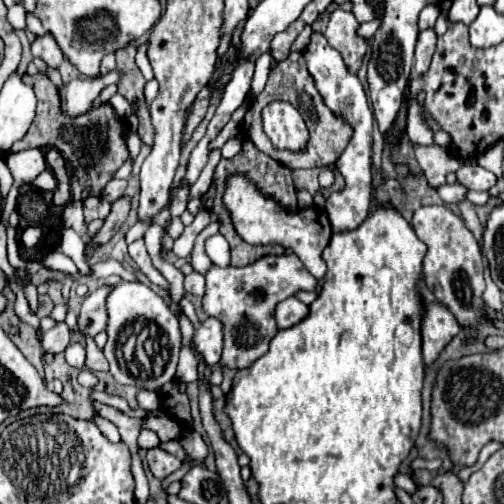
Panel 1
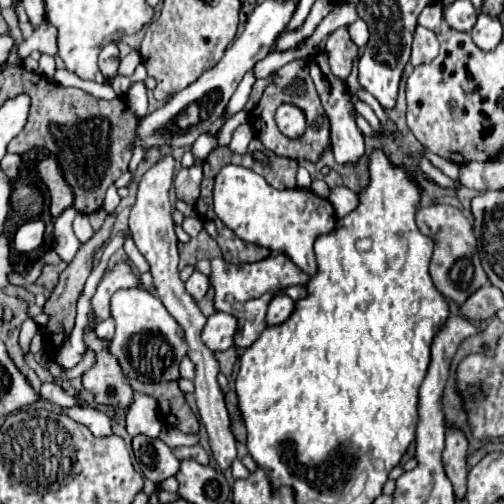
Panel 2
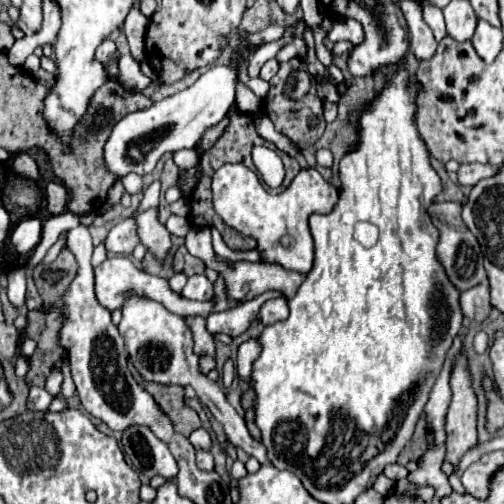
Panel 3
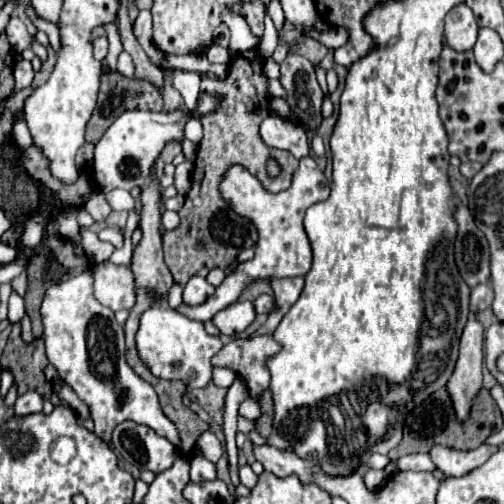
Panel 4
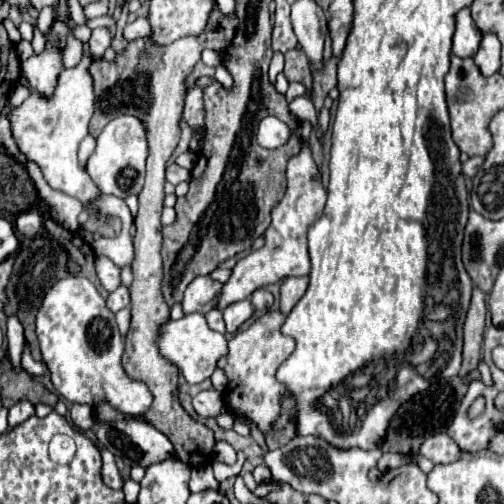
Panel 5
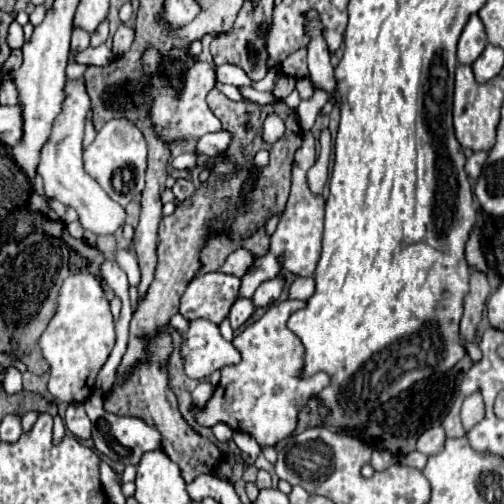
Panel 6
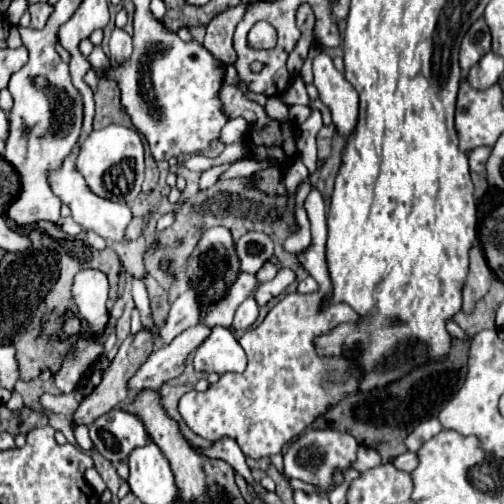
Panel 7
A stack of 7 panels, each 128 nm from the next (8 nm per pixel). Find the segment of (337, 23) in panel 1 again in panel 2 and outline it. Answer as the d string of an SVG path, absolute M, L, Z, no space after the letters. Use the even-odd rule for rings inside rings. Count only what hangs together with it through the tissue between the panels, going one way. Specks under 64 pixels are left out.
M346 26L334 30L328 36L328 40L326 40L326 52L330 56L332 74L336 74L338 78L346 80L348 74L350 74L350 70L352 70L352 62L358 58L358 46L352 42Z

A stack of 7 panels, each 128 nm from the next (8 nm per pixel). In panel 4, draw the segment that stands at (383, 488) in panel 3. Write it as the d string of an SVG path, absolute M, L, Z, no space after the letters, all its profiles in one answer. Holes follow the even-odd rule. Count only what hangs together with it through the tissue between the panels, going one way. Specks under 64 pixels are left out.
M368 470L364 476L364 484L366 484L366 488L372 488L372 492L382 488L386 484L386 480L388 480L388 476L384 470Z

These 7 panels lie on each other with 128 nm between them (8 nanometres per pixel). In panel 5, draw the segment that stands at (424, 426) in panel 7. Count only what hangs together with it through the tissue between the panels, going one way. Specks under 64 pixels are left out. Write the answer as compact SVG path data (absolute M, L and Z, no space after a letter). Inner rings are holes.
M438 432L424 440L420 454L424 458L430 458L434 464L450 464L450 462L460 460L462 450L446 432Z

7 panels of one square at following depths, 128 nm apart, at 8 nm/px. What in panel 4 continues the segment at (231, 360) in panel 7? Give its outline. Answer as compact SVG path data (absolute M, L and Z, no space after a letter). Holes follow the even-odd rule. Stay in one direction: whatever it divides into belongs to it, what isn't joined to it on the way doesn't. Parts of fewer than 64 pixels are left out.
M150 306L140 314L140 326L136 330L136 350L146 368L162 380L180 380L188 388L206 388L212 380L210 358L222 348L220 338L210 336L202 322L188 320L176 310L164 306Z

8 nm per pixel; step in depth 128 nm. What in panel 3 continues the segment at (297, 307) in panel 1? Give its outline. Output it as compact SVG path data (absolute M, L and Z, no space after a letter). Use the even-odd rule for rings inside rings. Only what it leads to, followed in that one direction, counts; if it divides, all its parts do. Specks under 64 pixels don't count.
M284 296L274 298L274 300L268 300L268 302L260 308L258 318L262 320L264 326L274 324L274 322L280 322L280 320L286 320L286 318L288 318L288 300L286 300Z

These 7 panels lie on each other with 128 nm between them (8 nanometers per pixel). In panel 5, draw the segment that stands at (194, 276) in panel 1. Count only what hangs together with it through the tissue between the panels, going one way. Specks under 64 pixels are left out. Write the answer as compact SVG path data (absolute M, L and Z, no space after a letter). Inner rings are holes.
M210 276L194 278L188 284L188 288L184 292L184 298L182 298L184 314L190 314L190 312L206 314L206 312L210 312L218 302L220 290L222 290L222 284L212 280Z

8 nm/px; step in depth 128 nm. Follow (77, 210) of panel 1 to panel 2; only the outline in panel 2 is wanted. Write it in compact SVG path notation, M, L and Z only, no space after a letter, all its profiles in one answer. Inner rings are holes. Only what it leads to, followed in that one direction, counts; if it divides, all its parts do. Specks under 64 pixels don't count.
M78 214L78 216L76 216L76 220L74 220L74 232L76 232L76 238L78 238L80 242L86 242L86 240L92 238L94 230L92 230L86 214Z

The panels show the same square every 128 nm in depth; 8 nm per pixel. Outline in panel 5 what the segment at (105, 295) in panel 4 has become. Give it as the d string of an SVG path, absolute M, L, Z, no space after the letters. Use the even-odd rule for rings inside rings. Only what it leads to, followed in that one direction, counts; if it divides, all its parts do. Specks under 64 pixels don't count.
M120 284L114 292L108 294L106 298L106 306L112 310L112 312L118 312L122 308L128 308L130 306L130 292L124 284Z

